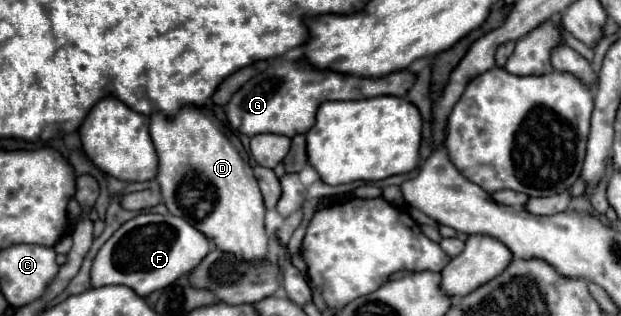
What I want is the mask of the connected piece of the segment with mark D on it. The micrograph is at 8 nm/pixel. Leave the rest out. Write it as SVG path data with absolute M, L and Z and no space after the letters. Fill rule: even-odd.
M183 107L183 111L179 111L173 119L169 121L161 113L151 115L151 139L159 155L157 181L161 187L163 203L167 205L169 213L185 217L195 229L199 229L209 239L209 243L215 249L227 251L229 255L235 255L239 261L263 261L267 257L269 241L263 227L265 205L241 141L235 137L231 129L219 125L207 111L199 107Z

